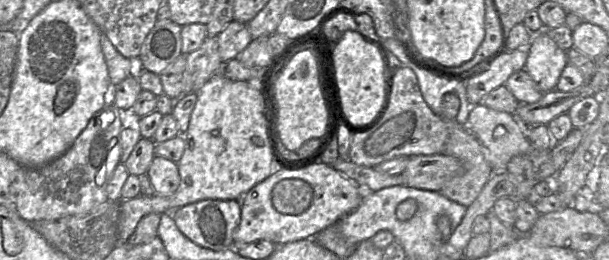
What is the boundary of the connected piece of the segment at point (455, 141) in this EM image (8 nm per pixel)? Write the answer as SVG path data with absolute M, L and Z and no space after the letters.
M447 93L443 96L440 117L448 127L448 138L443 145L443 152L440 154L458 158L464 165L465 173L446 182L439 192L453 202L469 207L491 178L493 171L486 159L486 152L476 136L468 129L467 125L457 123L456 116L459 107L460 100L455 94Z

